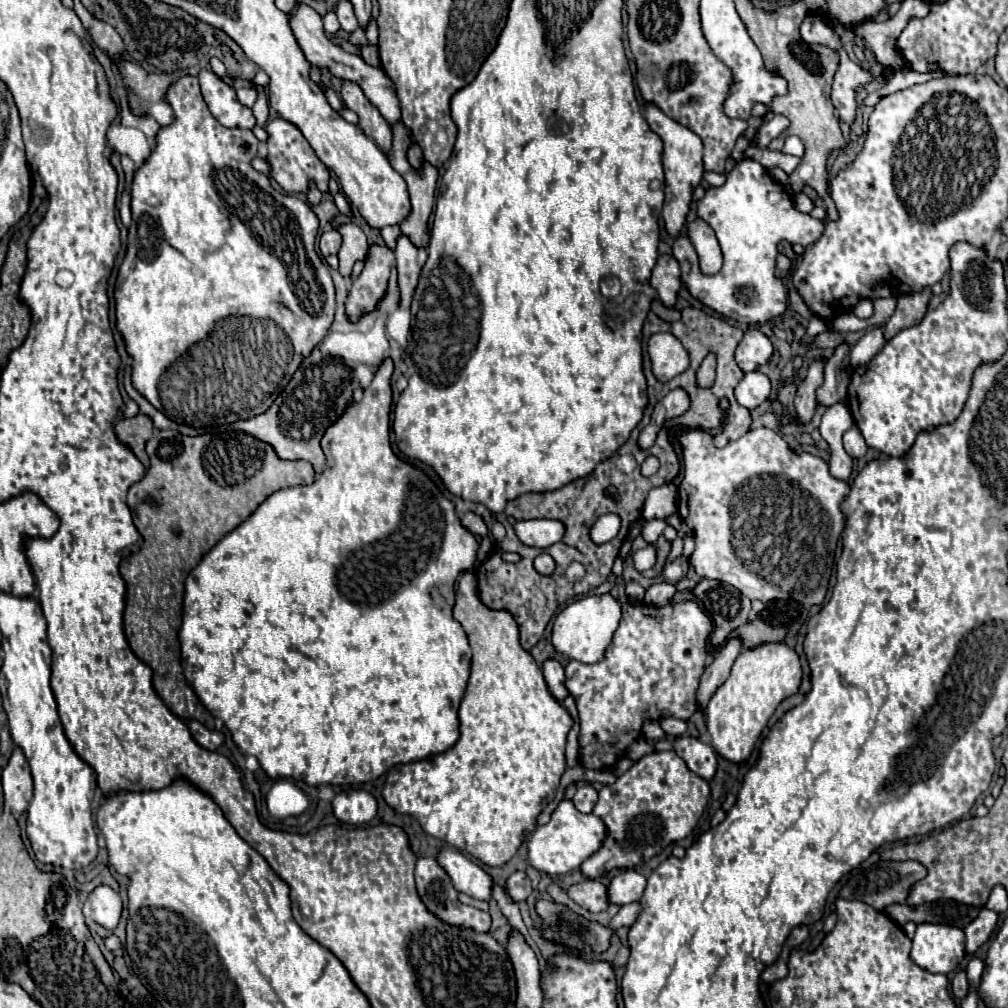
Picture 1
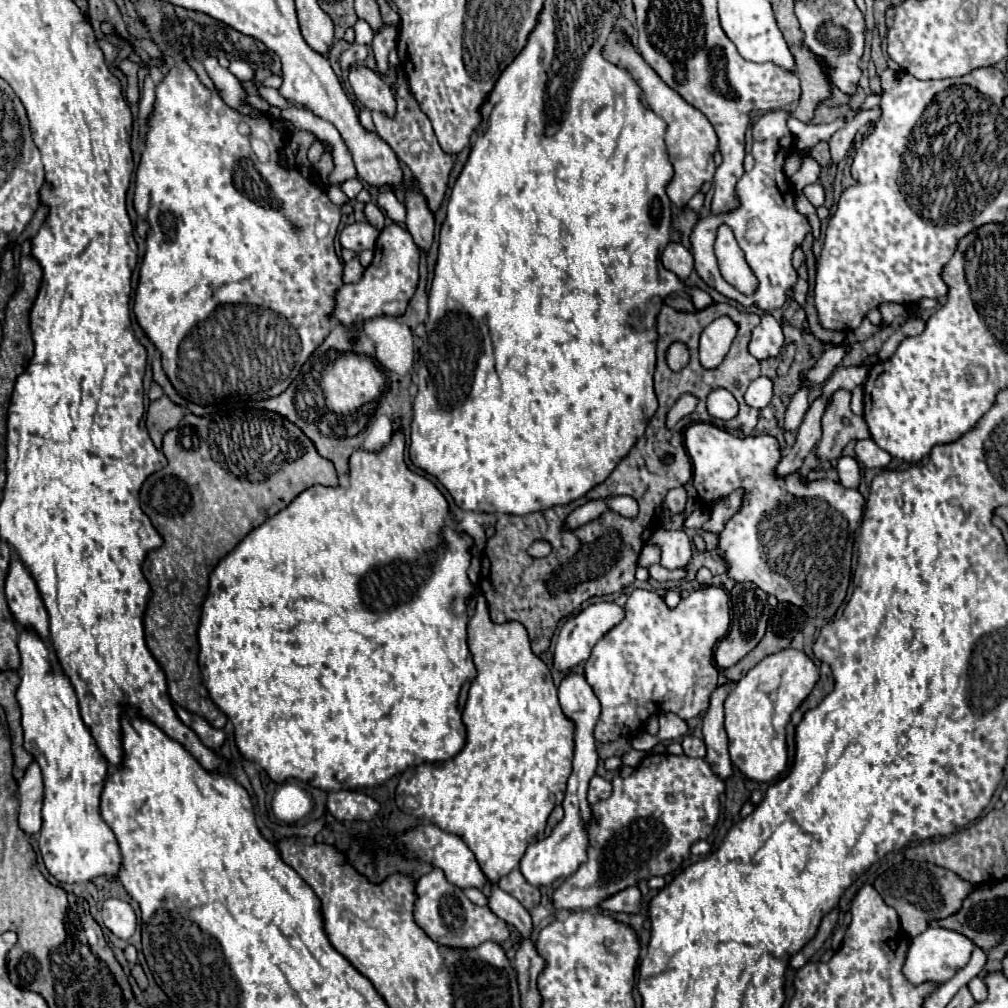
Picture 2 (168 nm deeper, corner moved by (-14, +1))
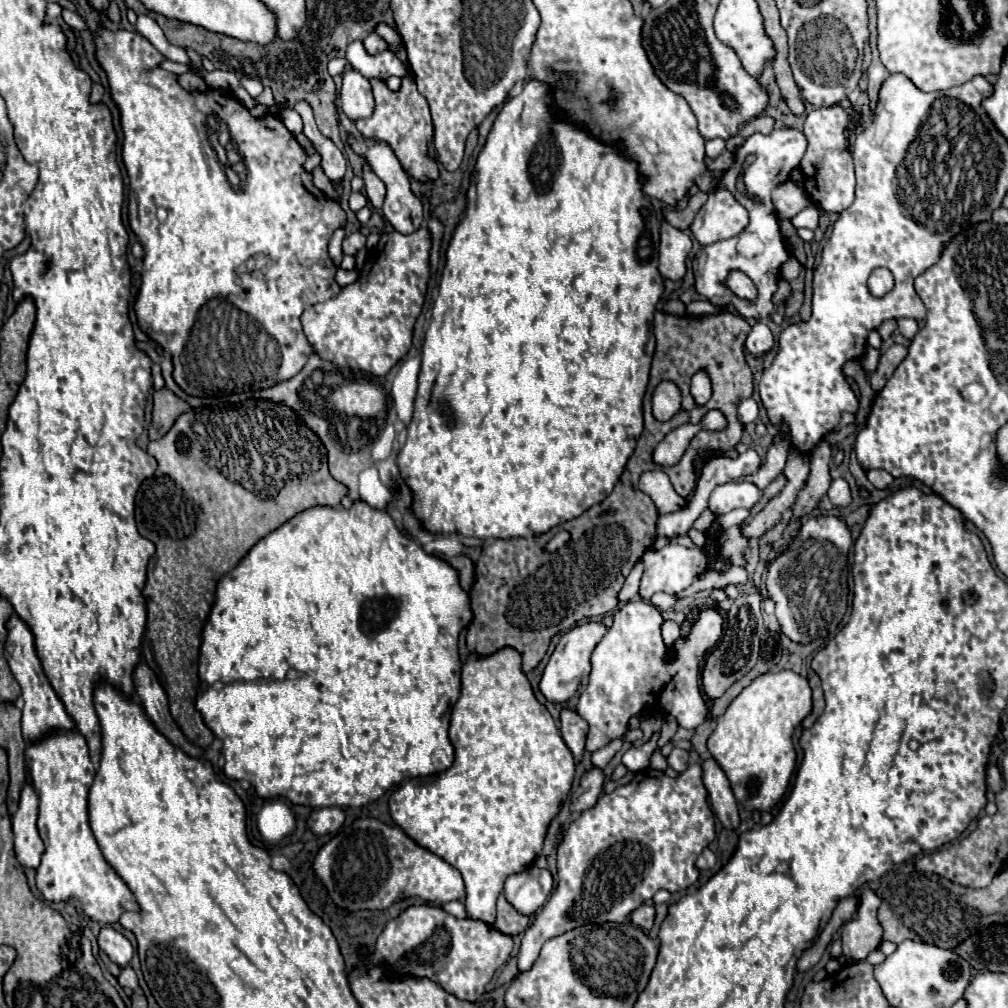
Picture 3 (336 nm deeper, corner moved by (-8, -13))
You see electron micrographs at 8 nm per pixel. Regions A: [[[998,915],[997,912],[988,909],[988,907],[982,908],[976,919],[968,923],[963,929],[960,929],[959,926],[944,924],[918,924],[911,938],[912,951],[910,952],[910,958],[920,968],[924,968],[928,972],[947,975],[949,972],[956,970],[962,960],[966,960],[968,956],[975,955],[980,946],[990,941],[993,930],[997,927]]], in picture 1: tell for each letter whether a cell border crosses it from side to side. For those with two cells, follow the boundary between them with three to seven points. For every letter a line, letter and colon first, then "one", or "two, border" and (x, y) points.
A: two, border (963, 928), (964, 949), (968, 955)

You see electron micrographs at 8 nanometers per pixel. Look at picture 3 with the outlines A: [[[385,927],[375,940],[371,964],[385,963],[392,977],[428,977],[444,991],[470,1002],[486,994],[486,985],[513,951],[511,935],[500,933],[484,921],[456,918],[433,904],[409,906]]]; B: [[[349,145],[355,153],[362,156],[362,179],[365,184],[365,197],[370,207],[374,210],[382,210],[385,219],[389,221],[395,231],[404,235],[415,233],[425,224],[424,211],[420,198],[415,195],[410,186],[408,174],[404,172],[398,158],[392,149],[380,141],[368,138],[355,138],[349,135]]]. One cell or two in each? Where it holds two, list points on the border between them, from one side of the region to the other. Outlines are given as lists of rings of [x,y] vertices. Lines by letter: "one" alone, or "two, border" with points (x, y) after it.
A: one
B: two, border (364, 160), (384, 183), (385, 194), (381, 208)

